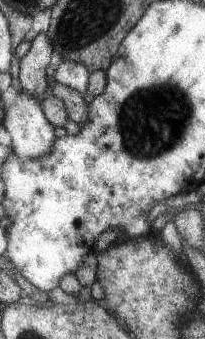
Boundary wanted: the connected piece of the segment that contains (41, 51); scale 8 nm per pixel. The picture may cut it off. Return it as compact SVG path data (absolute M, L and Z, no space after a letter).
M40 32L32 40L28 52L20 56L20 81L28 95L37 98L52 82L45 70L51 62L53 51L49 35Z

